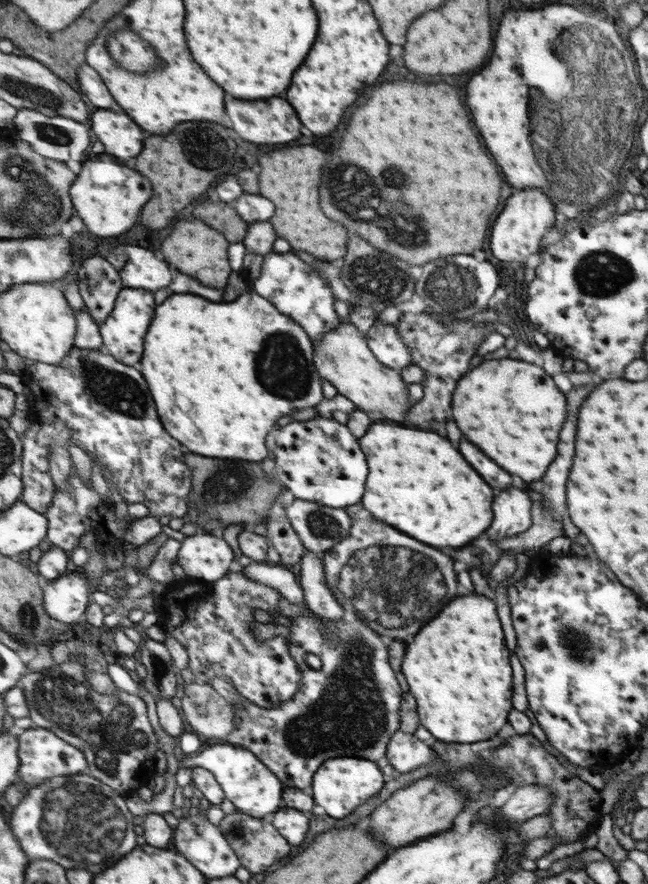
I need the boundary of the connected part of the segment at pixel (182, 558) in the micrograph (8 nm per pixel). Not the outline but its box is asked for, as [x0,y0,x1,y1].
[177,531,235,582]

